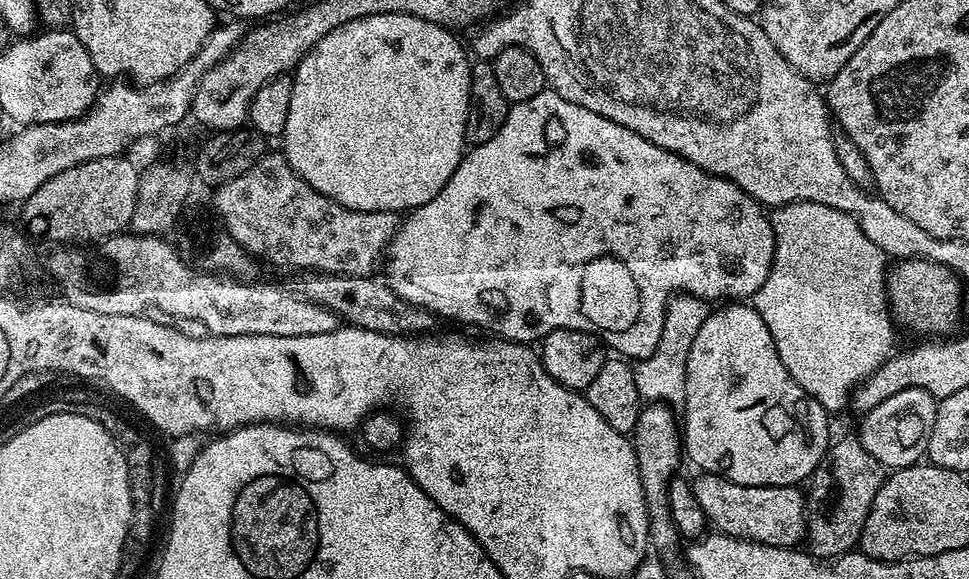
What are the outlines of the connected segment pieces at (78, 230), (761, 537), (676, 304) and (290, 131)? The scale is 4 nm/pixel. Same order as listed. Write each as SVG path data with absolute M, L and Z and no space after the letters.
M123 155L107 156L91 160L85 164L74 166L70 170L62 170L50 178L50 182L42 182L30 198L23 201L24 224L33 228L40 236L45 236L52 246L88 246L91 240L104 240L123 233L132 223L134 202L138 194L140 172Z
M709 472L697 475L697 480L693 479L691 481L692 485L692 493L694 494L694 498L698 498L698 506L702 506L702 510L704 511L705 521L709 525L712 524L717 533L733 536L734 538L738 538L739 540L753 540L755 544L769 544L770 546L778 546L779 548L796 548L797 545L805 539L806 536L806 515L804 516L804 496L800 493L801 489L796 486L789 486L787 488L779 488L778 486L758 486L757 484L739 484L738 482L734 482L733 480L727 480L724 476L719 476L718 474L710 474Z
M687 294L673 295L664 311L662 334L654 352L646 359L639 361L634 368L634 382L638 386L638 394L644 402L663 402L669 406L680 406L686 394L686 358L690 358L690 346L694 346L694 338L702 322L706 322L710 311L709 301L700 300Z
M387 12L363 16L357 20L346 22L338 26L338 30L330 30L326 38L322 38L314 47L300 59L294 69L292 85L294 94L290 94L290 114L286 118L286 130L282 137L282 155L288 164L314 190L318 190L326 198L338 202L344 208L353 208L363 212L395 212L407 213L413 208L422 206L446 186L446 182L460 165L466 151L466 122L468 121L468 103L470 102L470 78L472 64L469 53L452 40L453 33L446 28L439 28L437 24L426 22L417 16L407 16L401 12Z

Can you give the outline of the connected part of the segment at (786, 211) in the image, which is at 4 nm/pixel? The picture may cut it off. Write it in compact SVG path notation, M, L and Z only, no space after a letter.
M818 202L783 204L781 208L775 209L771 213L770 219L776 245L774 246L774 254L772 255L770 274L766 274L762 286L756 291L754 307L757 314L762 318L762 322L770 330L770 338L778 350L778 358L782 358L782 366L786 366L790 378L794 378L794 382L798 386L802 386L802 390L806 390L806 394L810 394L816 399L828 413L836 414L836 411L843 404L845 407L849 403L850 393L854 385L872 373L875 368L879 368L894 352L894 347L892 348L892 328L894 329L894 321L888 306L886 257L883 252L878 250L878 246L874 246L874 242L870 242L870 238L866 238L866 234L858 226L858 222L853 216L846 214L842 210L834 210L834 206L826 206Z

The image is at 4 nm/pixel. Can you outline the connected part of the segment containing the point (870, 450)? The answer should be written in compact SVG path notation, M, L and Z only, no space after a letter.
M921 388L898 390L898 394L886 398L886 402L878 402L874 410L859 417L858 443L866 450L866 454L873 456L888 470L909 468L912 464L921 463L928 451L930 430L934 430L937 403L935 396Z

